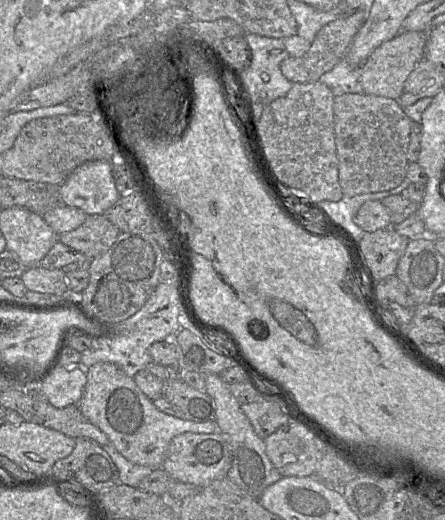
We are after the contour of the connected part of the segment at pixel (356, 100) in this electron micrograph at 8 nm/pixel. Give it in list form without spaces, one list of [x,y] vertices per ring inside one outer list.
[[[370,94],[334,98],[335,144],[339,183],[346,196],[389,191],[404,181],[409,161],[411,119],[394,99]]]

